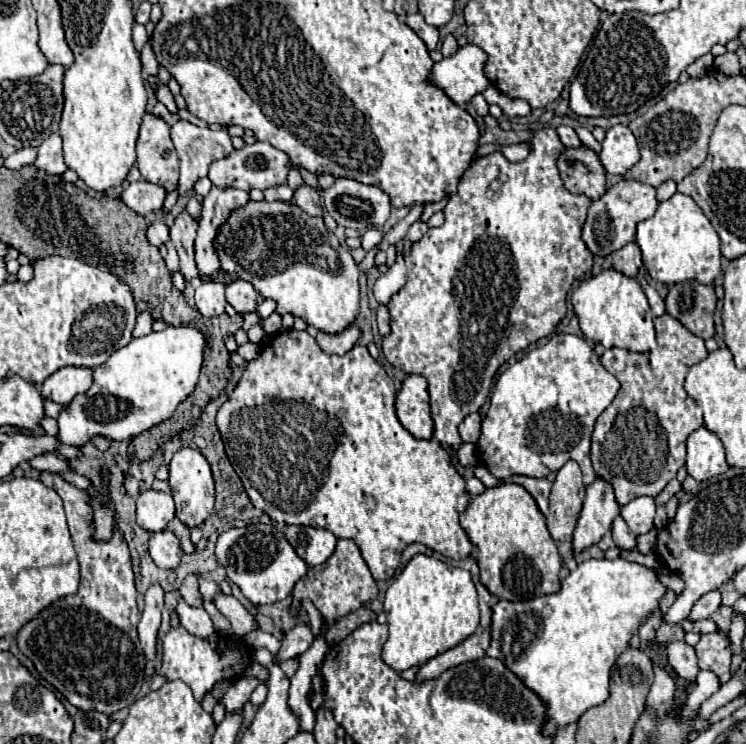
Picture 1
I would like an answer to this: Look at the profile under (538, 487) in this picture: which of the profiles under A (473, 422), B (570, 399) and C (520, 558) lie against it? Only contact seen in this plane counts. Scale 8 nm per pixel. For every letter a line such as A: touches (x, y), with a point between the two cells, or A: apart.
A: apart
B: touches (526, 476)
C: touches (530, 494)

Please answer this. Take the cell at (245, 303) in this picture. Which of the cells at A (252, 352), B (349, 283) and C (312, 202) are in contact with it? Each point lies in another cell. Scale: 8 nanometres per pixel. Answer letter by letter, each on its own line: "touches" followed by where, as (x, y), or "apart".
A: apart
B: touches (252, 285)
C: apart

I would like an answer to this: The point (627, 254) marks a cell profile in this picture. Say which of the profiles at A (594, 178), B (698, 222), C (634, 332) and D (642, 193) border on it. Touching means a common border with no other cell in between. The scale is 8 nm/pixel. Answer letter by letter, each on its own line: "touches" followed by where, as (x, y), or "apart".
A: apart
B: touches (640, 251)
C: touches (620, 272)
D: touches (619, 248)

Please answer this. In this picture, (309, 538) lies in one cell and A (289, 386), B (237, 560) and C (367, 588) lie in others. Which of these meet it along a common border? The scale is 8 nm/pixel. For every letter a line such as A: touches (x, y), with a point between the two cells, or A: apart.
A: touches (314, 526)
B: touches (294, 549)
C: touches (328, 557)

